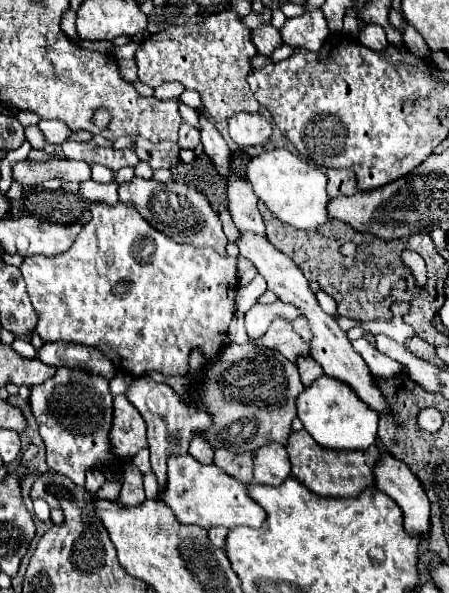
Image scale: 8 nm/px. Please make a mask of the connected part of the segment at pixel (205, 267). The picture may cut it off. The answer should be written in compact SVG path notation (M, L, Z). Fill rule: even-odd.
M92 202L90 206L92 210L92 220L84 226L84 230L80 232L78 240L72 244L72 248L60 256L26 256L20 270L24 276L24 282L28 286L28 296L32 300L34 310L38 312L38 326L36 332L40 334L40 338L44 342L78 342L82 346L92 346L96 350L100 350L104 356L108 356L114 366L120 372L132 374L132 376L142 376L150 370L158 370L166 376L174 374L174 376L186 376L188 372L188 354L192 348L200 348L204 354L216 356L224 346L230 344L228 338L228 324L236 312L234 306L234 298L236 298L236 290L238 290L238 274L236 274L236 262L238 258L232 256L222 256L216 250L210 248L194 248L194 246L184 246L178 244L174 240L170 240L168 236L164 236L162 232L154 230L136 210L136 206L132 202L118 202L118 204L106 204L106 202Z

